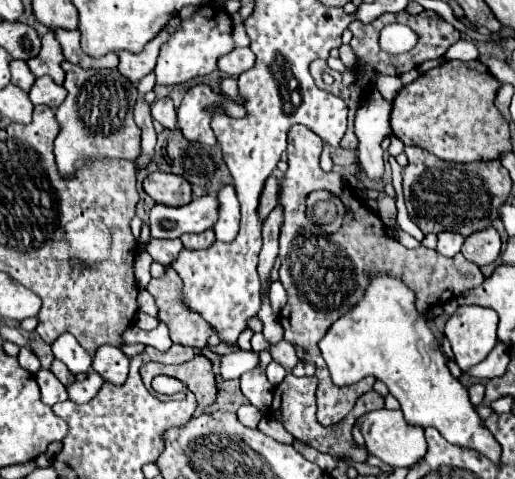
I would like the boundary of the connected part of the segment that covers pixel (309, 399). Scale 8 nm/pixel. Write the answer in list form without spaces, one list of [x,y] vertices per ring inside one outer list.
[[[288,373],[286,379],[284,379],[280,385],[276,385],[274,397],[276,397],[276,399],[272,401],[268,413],[270,413],[274,419],[278,419],[278,421],[284,425],[284,429],[286,429],[288,433],[292,433],[296,439],[300,439],[302,443],[306,443],[306,445],[310,445],[310,447],[314,447],[314,449],[318,449],[318,451],[322,451],[322,453],[328,453],[328,455],[332,455],[332,457],[336,457],[336,459],[340,459],[340,457],[350,457],[350,459],[354,459],[354,461],[366,461],[366,459],[368,459],[368,451],[366,451],[364,447],[360,447],[360,445],[352,439],[352,427],[354,427],[354,423],[356,423],[364,413],[370,413],[370,411],[376,411],[376,409],[384,409],[384,397],[378,395],[376,391],[364,393],[364,395],[356,401],[354,409],[352,409],[340,423],[330,425],[330,427],[322,427],[322,425],[316,421],[316,377],[294,377],[292,373]]]

